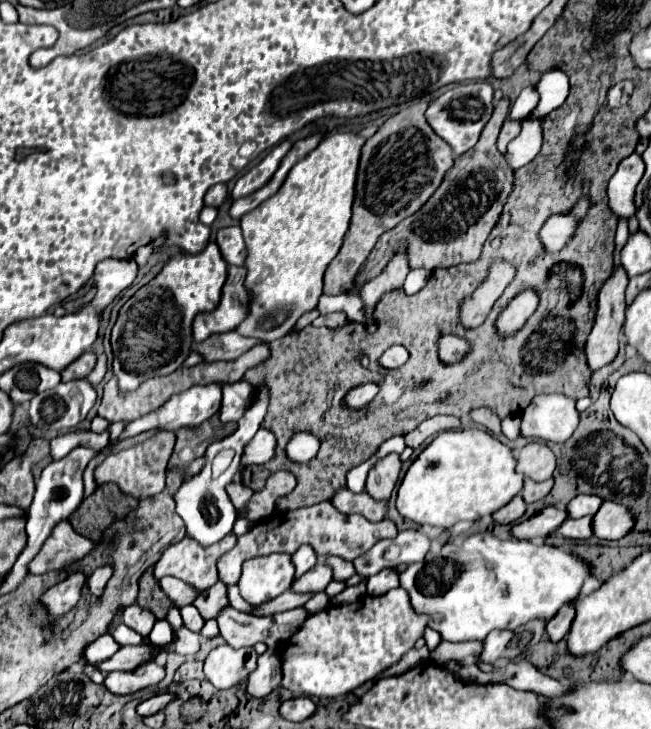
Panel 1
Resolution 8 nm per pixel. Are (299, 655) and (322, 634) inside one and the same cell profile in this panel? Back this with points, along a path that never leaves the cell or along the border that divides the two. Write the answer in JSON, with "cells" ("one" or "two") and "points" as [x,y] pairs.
{"cells":"one","points":[[318,642]]}

